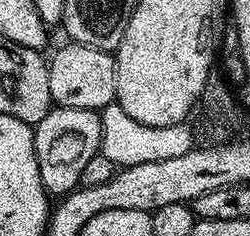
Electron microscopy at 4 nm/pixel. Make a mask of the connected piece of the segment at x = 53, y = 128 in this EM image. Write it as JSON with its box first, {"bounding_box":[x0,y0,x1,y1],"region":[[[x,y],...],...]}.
{"bounding_box":[32,107,101,196],"region":[[[54,107],[46,115],[46,119],[42,119],[34,127],[32,138],[44,189],[53,196],[65,196],[80,185],[86,163],[90,163],[90,159],[94,159],[94,155],[101,152],[101,114],[95,109]]]}

